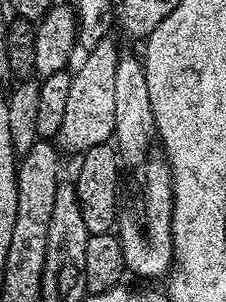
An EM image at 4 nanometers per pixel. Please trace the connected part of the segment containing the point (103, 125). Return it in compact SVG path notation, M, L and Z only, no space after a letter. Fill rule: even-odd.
M106 40L92 47L78 70L72 71L71 92L67 92L67 112L55 139L62 151L70 150L80 156L86 150L104 146L115 132L115 70L119 68L119 50Z

